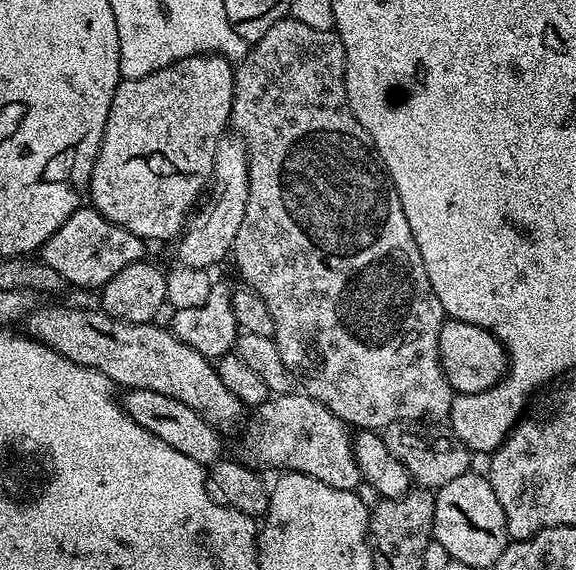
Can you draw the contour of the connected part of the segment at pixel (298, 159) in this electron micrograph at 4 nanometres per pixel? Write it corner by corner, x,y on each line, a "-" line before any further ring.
290,16
286,17
284,21
275,23
275,27
271,27
271,31
267,31
267,35
263,35
263,39
250,44
249,54
236,66
233,75
233,106
231,107
229,119
232,132
237,135
243,135
245,149
249,152
247,215
243,215
243,227
239,227
239,235
235,235
231,261
237,264
237,269
241,272
242,279
245,280
242,282
248,288
255,290
259,295
259,299
263,299
263,303
267,303
267,311
271,311
271,319
275,323
275,331
272,335
273,341
279,347
279,355
283,355
283,363
287,363
287,371
295,379
296,384
300,386
308,397
315,399
319,403
323,403
323,407
330,409
337,418
357,431
363,429
383,431
388,425
441,421
444,417
446,420
452,414
452,401
455,396
453,388
447,383
447,379
443,375
441,364
439,363
439,331
443,327
443,323
447,320
447,314
443,303
439,303
439,295
435,295
435,291
431,287
431,279
427,279
427,267
423,267
423,255
419,255
419,247
415,243
415,235
411,231
411,223
407,223
407,215
403,215
403,203
399,199
397,192
393,190
393,182
389,180
385,166
381,163
381,157
377,153
375,143
371,139
371,135
367,135
363,123
359,123
359,119
355,119
355,115
349,106
347,91
345,90
345,48
341,42
341,36
333,29
315,31
315,27
306,27
305,24
299,23
294,17

